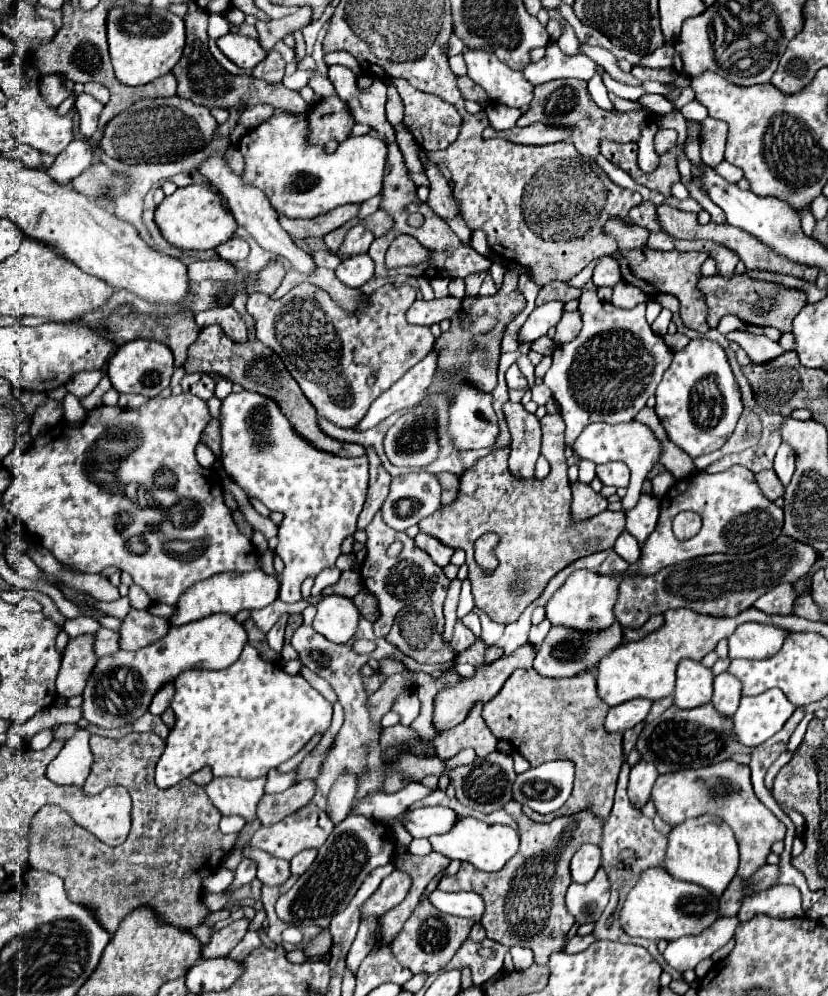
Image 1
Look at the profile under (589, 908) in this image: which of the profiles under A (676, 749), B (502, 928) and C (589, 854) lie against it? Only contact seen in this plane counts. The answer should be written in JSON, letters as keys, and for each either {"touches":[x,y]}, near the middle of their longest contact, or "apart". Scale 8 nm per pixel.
{"A":"apart","B":{"touches":[565,904]},"C":{"touches":[589,880]}}

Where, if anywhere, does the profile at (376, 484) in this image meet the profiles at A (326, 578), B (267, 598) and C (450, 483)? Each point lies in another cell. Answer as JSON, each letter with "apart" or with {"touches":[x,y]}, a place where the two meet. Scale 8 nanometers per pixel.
{"A":"apart","B":"apart","C":"apart"}

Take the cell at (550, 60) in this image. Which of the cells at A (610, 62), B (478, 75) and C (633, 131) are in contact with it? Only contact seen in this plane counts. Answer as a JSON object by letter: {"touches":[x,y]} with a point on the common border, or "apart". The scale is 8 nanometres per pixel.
{"A":{"touches":[590,58]},"B":{"touches":[526,79]},"C":{"touches":[561,78]}}

